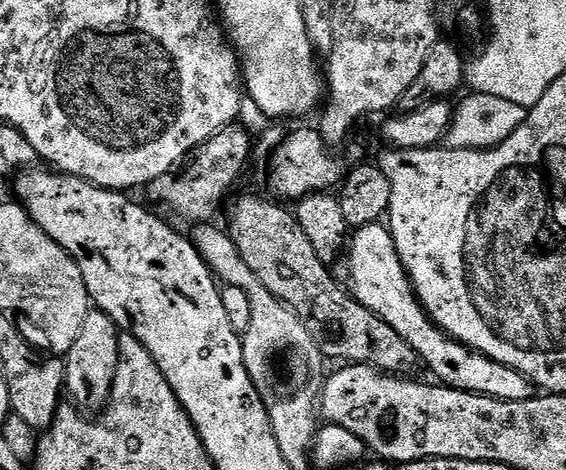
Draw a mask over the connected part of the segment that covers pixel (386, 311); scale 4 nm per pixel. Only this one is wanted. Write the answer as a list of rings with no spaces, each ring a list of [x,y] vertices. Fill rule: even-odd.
[[[377,223],[355,230],[346,246],[348,257],[348,281],[350,292],[358,303],[362,303],[374,315],[378,315],[410,347],[421,362],[428,364],[435,380],[450,389],[461,389],[467,393],[477,393],[483,397],[493,397],[499,401],[525,401],[534,396],[534,386],[518,371],[482,355],[477,349],[463,345],[432,324],[412,287],[402,259],[396,253],[392,230],[387,224]]]

